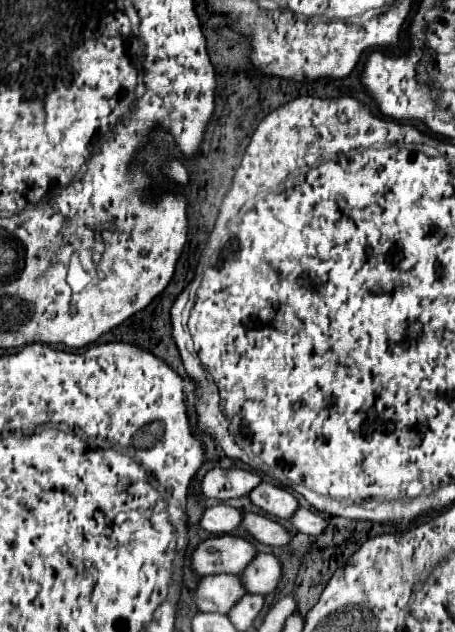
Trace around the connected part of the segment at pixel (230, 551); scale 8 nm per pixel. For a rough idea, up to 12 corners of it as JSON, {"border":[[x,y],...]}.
{"border":[[241,535],[203,541],[197,575],[241,573],[257,555]]}

